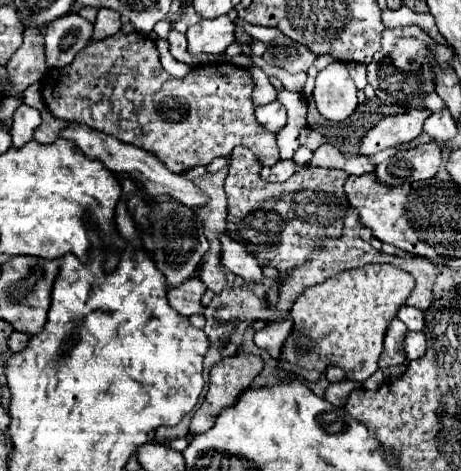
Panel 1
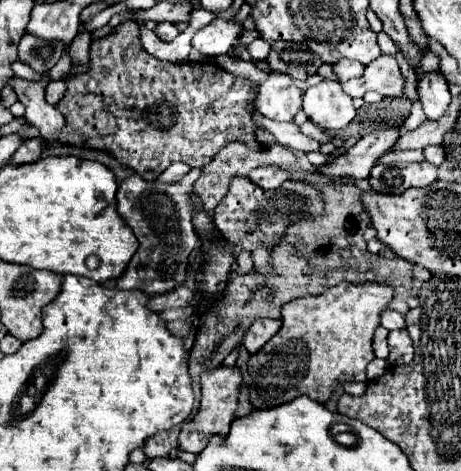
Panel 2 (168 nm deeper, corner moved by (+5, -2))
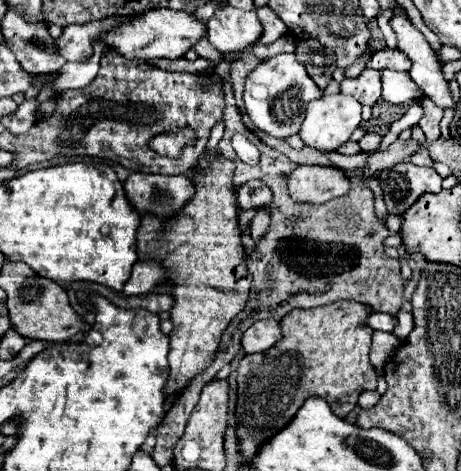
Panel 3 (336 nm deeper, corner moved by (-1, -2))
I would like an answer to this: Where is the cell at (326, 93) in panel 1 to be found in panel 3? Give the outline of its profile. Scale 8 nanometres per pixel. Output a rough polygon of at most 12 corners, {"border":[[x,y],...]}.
{"border":[[324,94],[306,108],[300,138],[332,152],[360,126],[356,98]]}

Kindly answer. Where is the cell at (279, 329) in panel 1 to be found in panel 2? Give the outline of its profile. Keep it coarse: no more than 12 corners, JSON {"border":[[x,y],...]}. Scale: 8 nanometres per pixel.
{"border":[[258,318],[244,336],[256,354],[282,326],[282,320]]}

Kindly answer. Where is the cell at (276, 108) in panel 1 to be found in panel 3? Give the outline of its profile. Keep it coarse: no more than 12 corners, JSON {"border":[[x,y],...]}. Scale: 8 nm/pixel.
{"border":[[296,54],[264,58],[246,78],[252,124],[298,134],[322,92]]}

